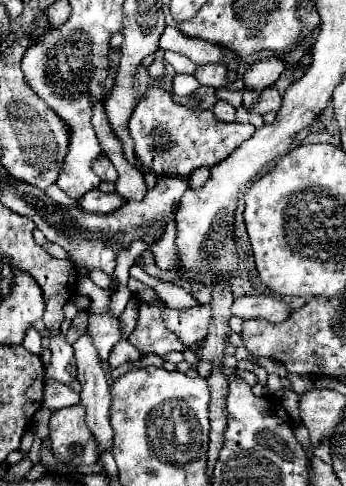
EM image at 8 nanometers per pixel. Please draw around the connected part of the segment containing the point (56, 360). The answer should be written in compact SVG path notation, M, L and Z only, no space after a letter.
M53 337L49 341L49 349L53 353L51 357L51 365L47 365L45 373L49 377L57 377L57 381L63 381L63 383L71 383L75 377L73 377L73 349L71 345L63 339L63 337Z

